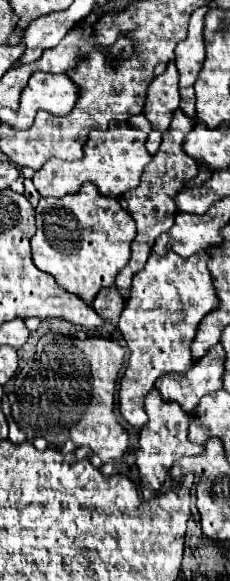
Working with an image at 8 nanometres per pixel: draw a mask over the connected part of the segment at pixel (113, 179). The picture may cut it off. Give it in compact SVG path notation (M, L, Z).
M110 122L108 130L92 130L84 144L84 158L74 162L64 162L58 158L50 158L46 166L42 166L34 174L34 186L42 196L62 198L66 194L76 194L84 182L96 184L100 194L110 198L120 198L124 192L134 190L140 184L140 176L144 166L152 160L146 150L148 134L132 128L130 122Z

